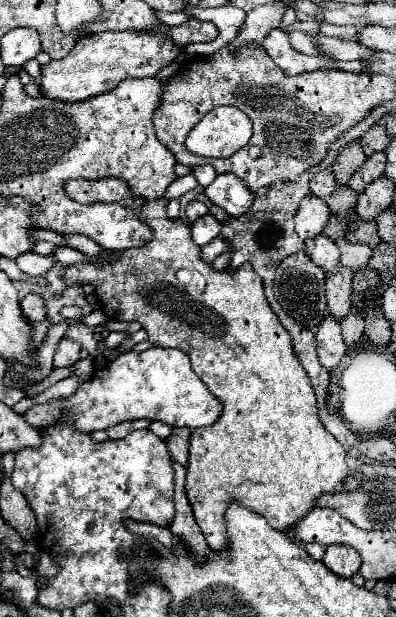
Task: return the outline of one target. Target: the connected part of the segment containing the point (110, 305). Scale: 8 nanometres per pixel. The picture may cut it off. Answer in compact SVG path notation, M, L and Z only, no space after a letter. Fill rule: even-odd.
M106 177L100 181L68 179L64 183L64 191L68 197L84 205L120 203L132 209L152 229L152 239L146 245L126 251L104 251L98 255L98 261L68 265L62 273L62 279L66 287L92 285L98 301L102 299L100 309L106 313L106 317L116 319L118 315L118 321L138 321L148 333L152 345L182 349L190 357L194 373L222 403L222 413L212 425L204 429L192 429L186 467L186 495L208 547L220 553L220 549L224 549L228 543L224 531L224 511L230 501L238 501L244 507L254 509L254 513L266 517L274 529L288 531L304 513L314 507L314 499L318 495L338 491L350 471L342 443L338 443L318 419L312 381L298 363L300 359L296 357L290 333L282 327L280 319L276 313L272 313L272 307L264 297L262 277L252 269L250 263L244 263L234 271L216 271L212 263L202 259L202 249L194 245L190 237L190 225L182 219L168 219L168 201L164 197L136 197L130 193L132 189L128 189L126 181L120 181L118 177Z

